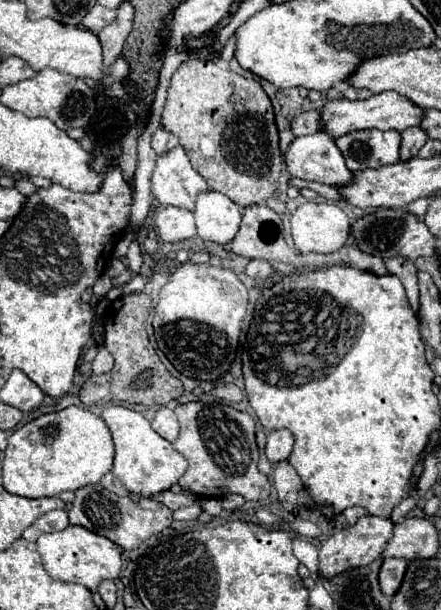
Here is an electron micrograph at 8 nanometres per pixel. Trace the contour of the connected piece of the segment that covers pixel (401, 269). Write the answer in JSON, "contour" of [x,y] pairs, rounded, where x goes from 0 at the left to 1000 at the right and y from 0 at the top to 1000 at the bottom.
{"contour":[[[873,425],[873,428],[878,428],[882,448],[905,454],[905,461],[914,464],[932,507],[950,516],[950,470],[946,470],[946,457],[941,457],[941,451],[946,451],[941,431],[918,428],[918,425]]]}

